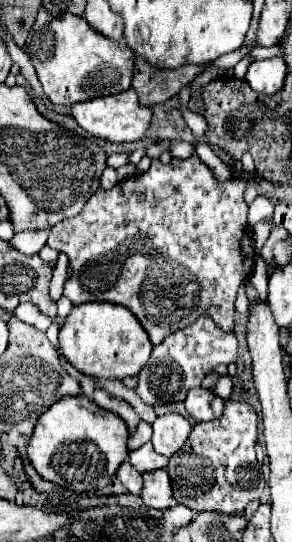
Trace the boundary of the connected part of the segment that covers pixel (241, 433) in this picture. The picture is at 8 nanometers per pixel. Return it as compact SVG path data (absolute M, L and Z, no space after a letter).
M226 399L224 415L208 423L196 423L184 447L170 457L166 471L172 481L174 499L192 511L244 515L246 505L252 499L258 499L264 489L264 477L254 451L256 435L256 411L248 403Z

